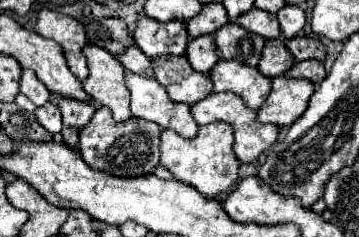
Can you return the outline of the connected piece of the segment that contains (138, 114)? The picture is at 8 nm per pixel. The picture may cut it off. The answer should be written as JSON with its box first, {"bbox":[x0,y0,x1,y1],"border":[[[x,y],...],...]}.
{"bbox":[125,72,199,138],"border":[[[129,72],[125,82],[131,92],[131,112],[135,118],[157,122],[163,128],[175,130],[183,138],[197,136],[199,124],[195,124],[189,104],[173,102],[165,88],[153,78]]]}

